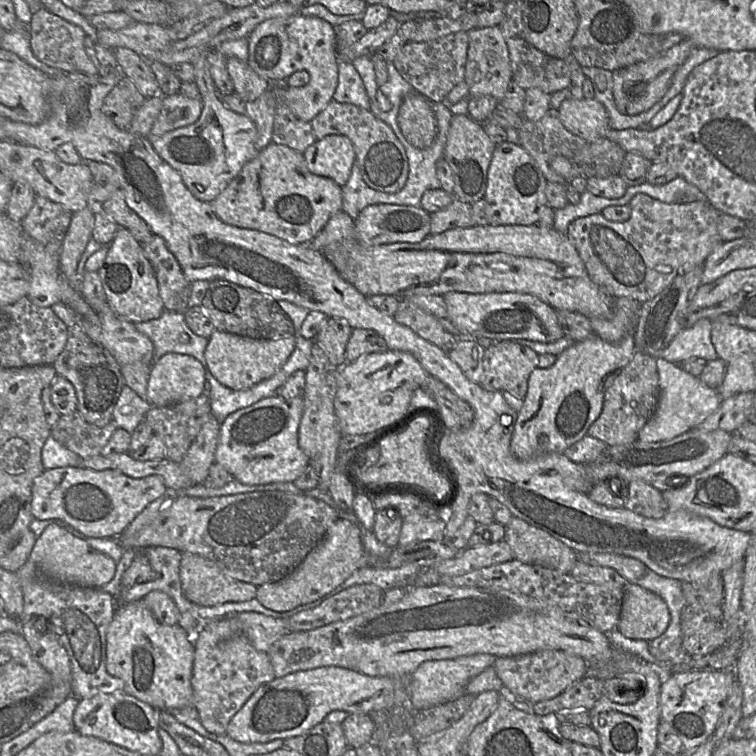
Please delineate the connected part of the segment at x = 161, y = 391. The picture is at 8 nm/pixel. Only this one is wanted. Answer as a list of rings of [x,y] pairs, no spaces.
[[[167,353],[152,363],[147,400],[152,407],[166,407],[195,399],[206,386],[205,367],[196,358]]]

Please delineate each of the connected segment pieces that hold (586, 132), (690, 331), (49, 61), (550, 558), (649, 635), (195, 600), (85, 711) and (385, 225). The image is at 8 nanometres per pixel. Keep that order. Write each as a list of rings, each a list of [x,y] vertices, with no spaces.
[[[569,96],[558,111],[565,128],[588,141],[605,137],[610,128],[606,108],[594,98],[577,99]]]
[[[703,318],[692,327],[684,327],[660,352],[660,358],[681,365],[690,358],[704,358],[707,361],[719,359],[711,341],[712,320]]]
[[[45,7],[32,14],[28,24],[30,46],[37,59],[47,66],[60,69],[65,73],[80,72],[87,75],[97,75],[98,69],[87,56],[84,48],[85,32],[59,16],[49,12]]]
[[[514,516],[505,527],[504,539],[514,559],[562,573],[571,573],[578,560],[578,554],[574,550],[548,533]]]
[[[637,584],[625,587],[617,630],[628,639],[651,641],[669,626],[667,603],[654,592]]]
[[[181,552],[179,578],[185,598],[196,606],[215,606],[226,602],[249,601],[256,596],[257,586],[251,583],[234,580],[212,561],[190,552]]]
[[[125,691],[80,699],[73,715],[73,722],[75,731],[80,734],[98,737],[140,754],[159,755],[162,749],[158,709]]]
[[[373,204],[365,207],[354,219],[355,237],[364,246],[396,242],[416,243],[430,235],[430,213],[420,206]]]

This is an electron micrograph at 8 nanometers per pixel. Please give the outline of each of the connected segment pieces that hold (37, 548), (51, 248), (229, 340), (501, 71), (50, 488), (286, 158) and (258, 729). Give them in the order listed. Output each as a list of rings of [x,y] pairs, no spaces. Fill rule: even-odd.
[[[54,523],[48,525],[37,537],[28,560],[35,563],[40,572],[53,581],[87,588],[100,588],[110,582],[117,566],[115,560]]]
[[[36,195],[31,210],[21,224],[27,234],[45,245],[50,253],[57,254],[59,258],[73,214],[64,206]]]
[[[215,331],[205,350],[206,368],[225,387],[239,391],[270,378],[286,362],[296,346],[295,335],[275,340],[259,340]]]
[[[498,26],[475,28],[468,32],[469,44],[465,64],[464,82],[469,88],[469,97],[492,96],[502,100],[512,81],[509,51]]]
[[[60,467],[45,470],[34,480],[31,513],[37,520],[63,520],[90,538],[110,539],[121,535],[141,511],[166,492],[167,488],[162,478],[156,475],[134,479],[114,469],[96,471],[79,467]]]
[[[275,143],[259,150],[212,202],[214,213],[224,223],[265,232],[292,244],[311,242],[341,205],[340,185],[311,173],[303,153]]]
[[[323,666],[275,677],[262,684],[232,717],[225,733],[234,740],[244,743],[284,740],[307,732],[324,721],[326,715],[333,710],[370,714],[376,710],[392,711],[397,708],[407,708],[407,706],[409,706],[408,679],[402,680],[388,676],[373,677],[344,667]]]

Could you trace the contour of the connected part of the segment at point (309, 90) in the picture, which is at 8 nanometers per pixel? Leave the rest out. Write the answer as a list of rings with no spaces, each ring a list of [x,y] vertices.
[[[295,14],[266,20],[257,25],[247,36],[248,65],[261,77],[268,81],[286,80],[296,71],[306,70],[310,75],[309,82],[302,87],[284,87],[283,101],[291,111],[304,122],[310,122],[332,100],[338,84],[337,38],[334,26],[329,22],[314,16]]]

